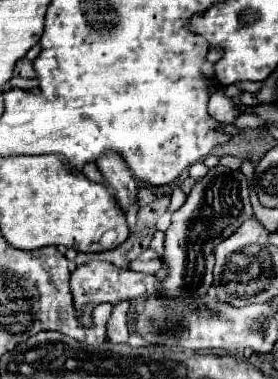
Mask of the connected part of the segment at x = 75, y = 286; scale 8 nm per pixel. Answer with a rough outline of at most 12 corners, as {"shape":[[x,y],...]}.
{"shape":[[93,259],[70,276],[77,315],[147,293],[145,273]]}

